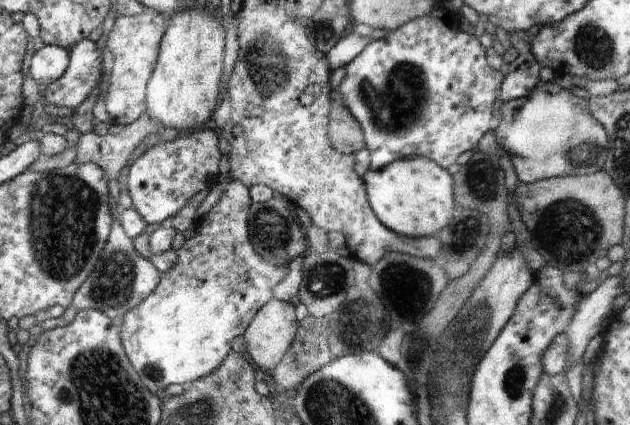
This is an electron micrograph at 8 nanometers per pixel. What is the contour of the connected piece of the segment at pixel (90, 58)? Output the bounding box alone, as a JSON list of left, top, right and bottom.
[41,38,101,109]

